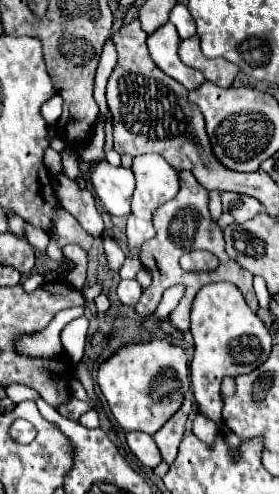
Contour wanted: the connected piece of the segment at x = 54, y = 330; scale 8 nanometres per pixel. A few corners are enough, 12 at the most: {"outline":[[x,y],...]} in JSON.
{"outline":[[84,307],[60,311],[46,329],[22,335],[22,355],[54,359],[64,355],[60,331]]}

